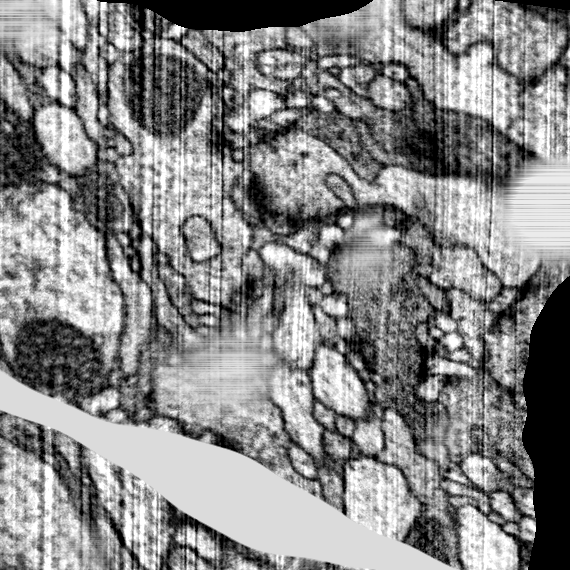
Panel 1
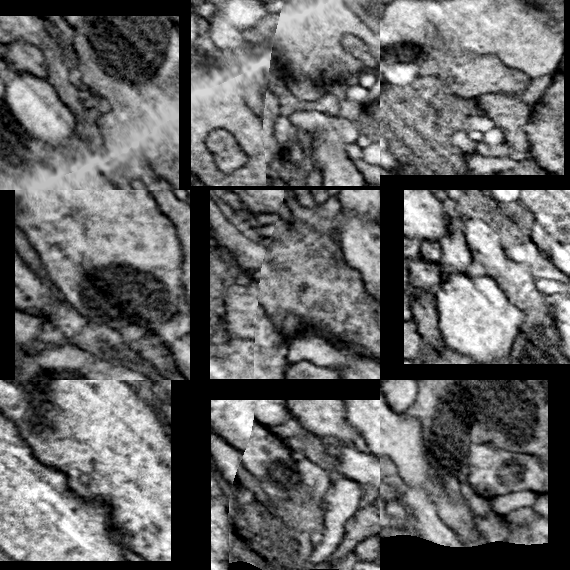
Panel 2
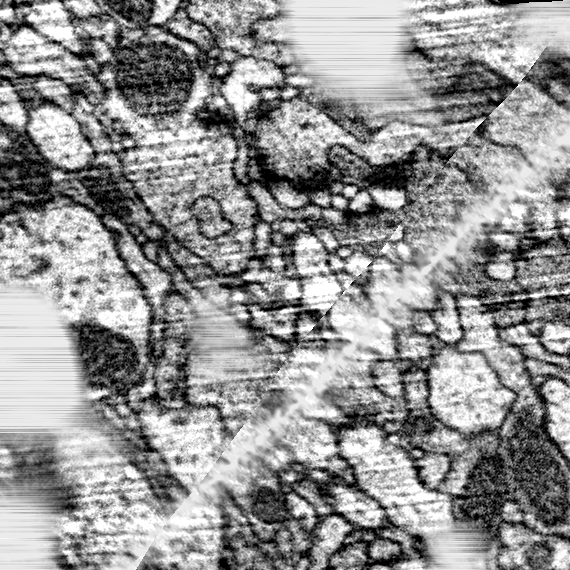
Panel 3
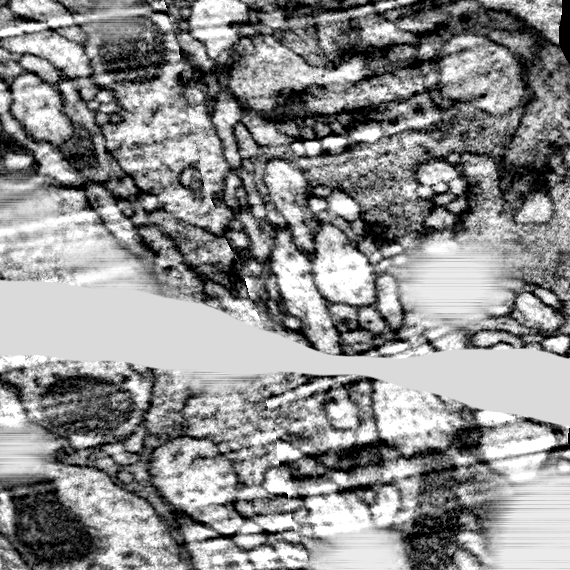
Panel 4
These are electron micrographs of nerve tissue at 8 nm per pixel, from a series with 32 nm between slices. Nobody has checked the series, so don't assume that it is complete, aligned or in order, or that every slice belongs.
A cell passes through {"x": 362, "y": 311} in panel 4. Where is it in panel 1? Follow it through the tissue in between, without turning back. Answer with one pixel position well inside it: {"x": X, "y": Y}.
{"x": 346, "y": 427}

